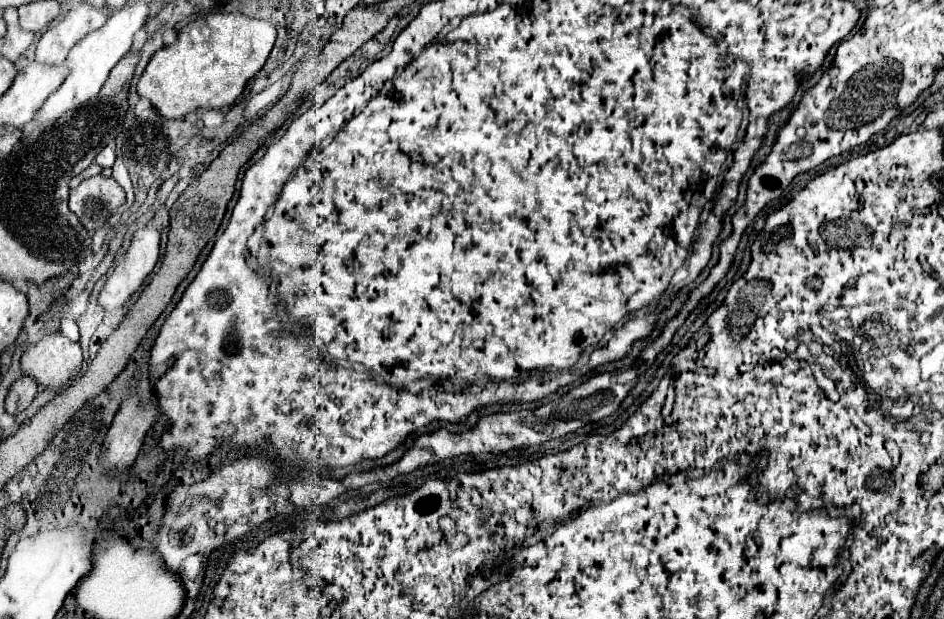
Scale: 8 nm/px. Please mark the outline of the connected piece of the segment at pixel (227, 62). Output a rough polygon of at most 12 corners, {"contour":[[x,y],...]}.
{"contour":[[211,13],[139,77],[165,119],[229,107],[261,71],[275,27]]}

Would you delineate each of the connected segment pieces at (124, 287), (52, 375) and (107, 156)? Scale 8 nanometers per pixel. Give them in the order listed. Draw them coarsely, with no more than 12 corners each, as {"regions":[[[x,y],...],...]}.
{"regions":[[[133,233],[127,253],[99,293],[103,309],[121,307],[159,259],[161,233]],[[47,333],[21,357],[37,383],[61,389],[81,369],[81,345]],[[105,147],[97,155],[97,165],[113,167],[115,149]]]}

